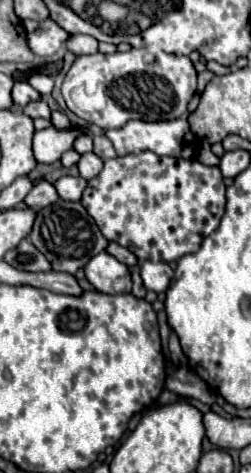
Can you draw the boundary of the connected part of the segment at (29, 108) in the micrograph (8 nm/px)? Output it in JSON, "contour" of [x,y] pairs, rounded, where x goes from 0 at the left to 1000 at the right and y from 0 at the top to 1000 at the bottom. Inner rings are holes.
{"contour":[[[159,214],[159,218],[112,218],[112,222],[96,226],[96,239],[104,239],[112,247],[127,247],[127,252],[151,252],[151,247],[199,252],[199,226],[183,222],[183,214]]]}

